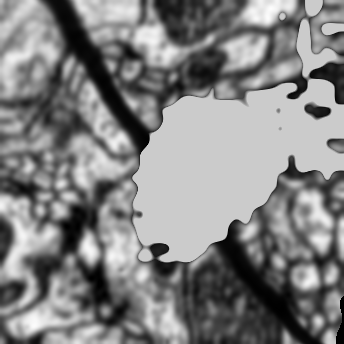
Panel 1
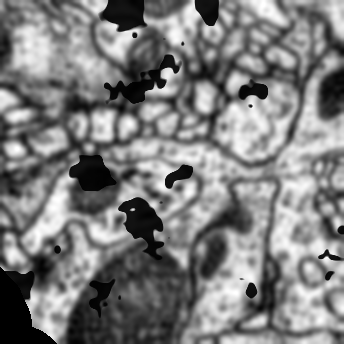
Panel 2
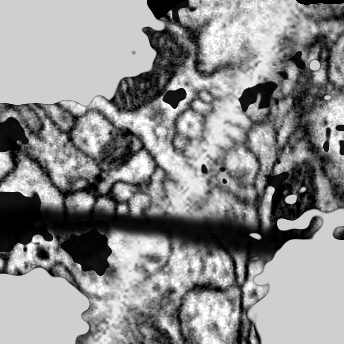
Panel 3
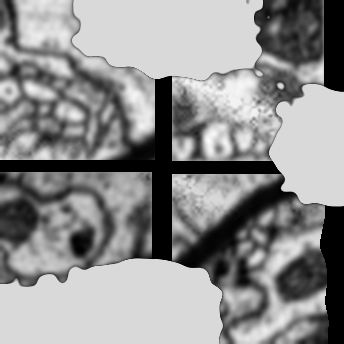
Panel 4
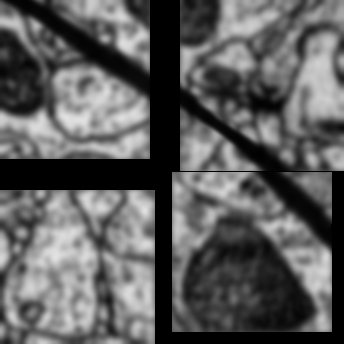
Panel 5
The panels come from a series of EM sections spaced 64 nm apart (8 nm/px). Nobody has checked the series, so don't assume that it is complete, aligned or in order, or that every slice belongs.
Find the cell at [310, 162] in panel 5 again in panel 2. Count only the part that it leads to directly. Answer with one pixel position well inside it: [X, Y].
[14, 149]

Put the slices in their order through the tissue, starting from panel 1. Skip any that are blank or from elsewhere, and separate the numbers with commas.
1, 4, 2, 3, 5

